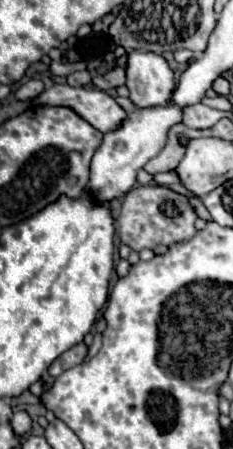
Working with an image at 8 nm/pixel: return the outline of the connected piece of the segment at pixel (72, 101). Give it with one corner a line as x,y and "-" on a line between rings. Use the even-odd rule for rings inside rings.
53,84
41,92
33,106
65,106
95,126
99,132
111,132
125,120
125,110
105,92
97,88
73,88
67,84

